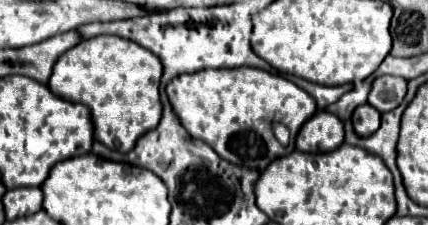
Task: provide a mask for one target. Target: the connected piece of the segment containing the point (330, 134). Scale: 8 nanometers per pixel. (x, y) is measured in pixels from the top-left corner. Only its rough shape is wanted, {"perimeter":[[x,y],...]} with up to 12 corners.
{"perimeter":[[317,111],[299,131],[297,149],[327,153],[343,143],[343,123]]}

